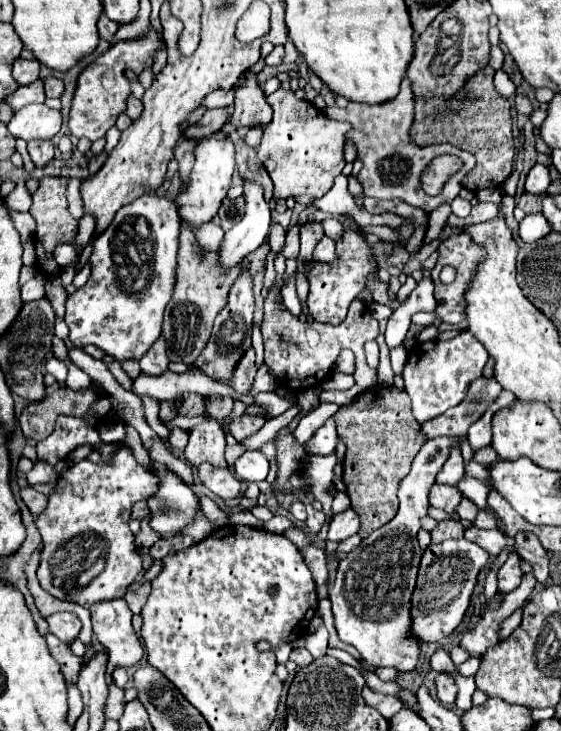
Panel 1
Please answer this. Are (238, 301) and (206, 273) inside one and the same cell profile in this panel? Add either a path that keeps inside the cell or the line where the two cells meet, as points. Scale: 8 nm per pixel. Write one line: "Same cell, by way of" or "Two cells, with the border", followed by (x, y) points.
Two cells, with the border (206, 345), (211, 337), (216, 317), (226, 306), (230, 289), (233, 282), (236, 282), (236, 279), (240, 276), (241, 270)

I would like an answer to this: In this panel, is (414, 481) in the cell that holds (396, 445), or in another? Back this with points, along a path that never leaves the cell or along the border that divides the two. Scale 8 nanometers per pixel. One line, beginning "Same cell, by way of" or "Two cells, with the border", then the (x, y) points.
Two cells, with the border (383, 526), (396, 516), (399, 509), (397, 492), (400, 481), (408, 475), (413, 460), (425, 445), (425, 442), (429, 441), (429, 438)

